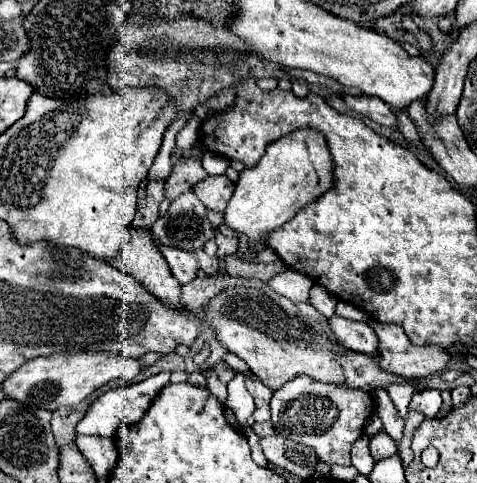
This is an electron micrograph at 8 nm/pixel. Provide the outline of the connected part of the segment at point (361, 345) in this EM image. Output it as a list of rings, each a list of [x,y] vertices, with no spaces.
[[[333,314],[329,318],[331,330],[335,332],[337,340],[355,352],[363,352],[363,354],[377,354],[379,348],[379,340],[375,330],[367,324],[367,322],[357,322],[357,320],[349,320],[349,318],[341,318],[337,314]]]

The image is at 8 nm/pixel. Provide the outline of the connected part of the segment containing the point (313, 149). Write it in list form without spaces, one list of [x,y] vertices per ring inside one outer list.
[[[299,128],[297,132],[275,140],[253,168],[245,168],[239,174],[233,198],[225,210],[225,224],[235,232],[245,234],[251,242],[253,252],[245,252],[243,258],[255,258],[257,250],[265,248],[265,234],[291,220],[305,204],[317,200],[331,186],[333,156],[323,134],[315,132],[315,128]]]

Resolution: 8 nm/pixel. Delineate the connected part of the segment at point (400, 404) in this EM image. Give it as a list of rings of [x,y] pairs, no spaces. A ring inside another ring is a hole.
[[[409,382],[391,384],[391,386],[387,388],[387,392],[389,392],[389,398],[393,400],[393,406],[397,408],[397,414],[399,414],[399,416],[407,416],[407,406],[409,406],[411,396],[413,396],[413,392],[415,392],[413,384],[409,384]]]

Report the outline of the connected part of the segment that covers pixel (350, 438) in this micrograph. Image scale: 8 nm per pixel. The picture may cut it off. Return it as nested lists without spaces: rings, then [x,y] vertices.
[[[303,374],[275,390],[271,398],[271,422],[277,434],[313,448],[319,460],[329,466],[351,464],[349,450],[353,442],[363,434],[363,426],[371,418],[371,414],[373,396],[369,392],[325,384]]]

